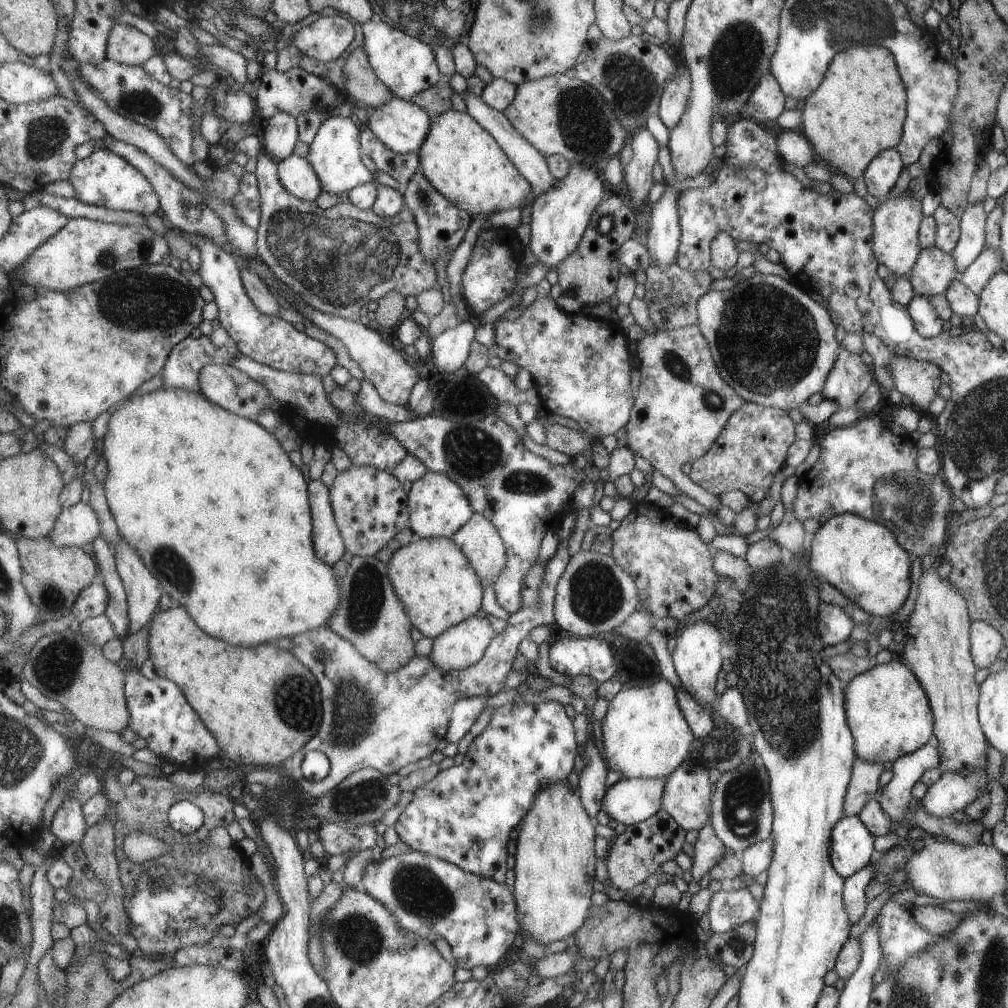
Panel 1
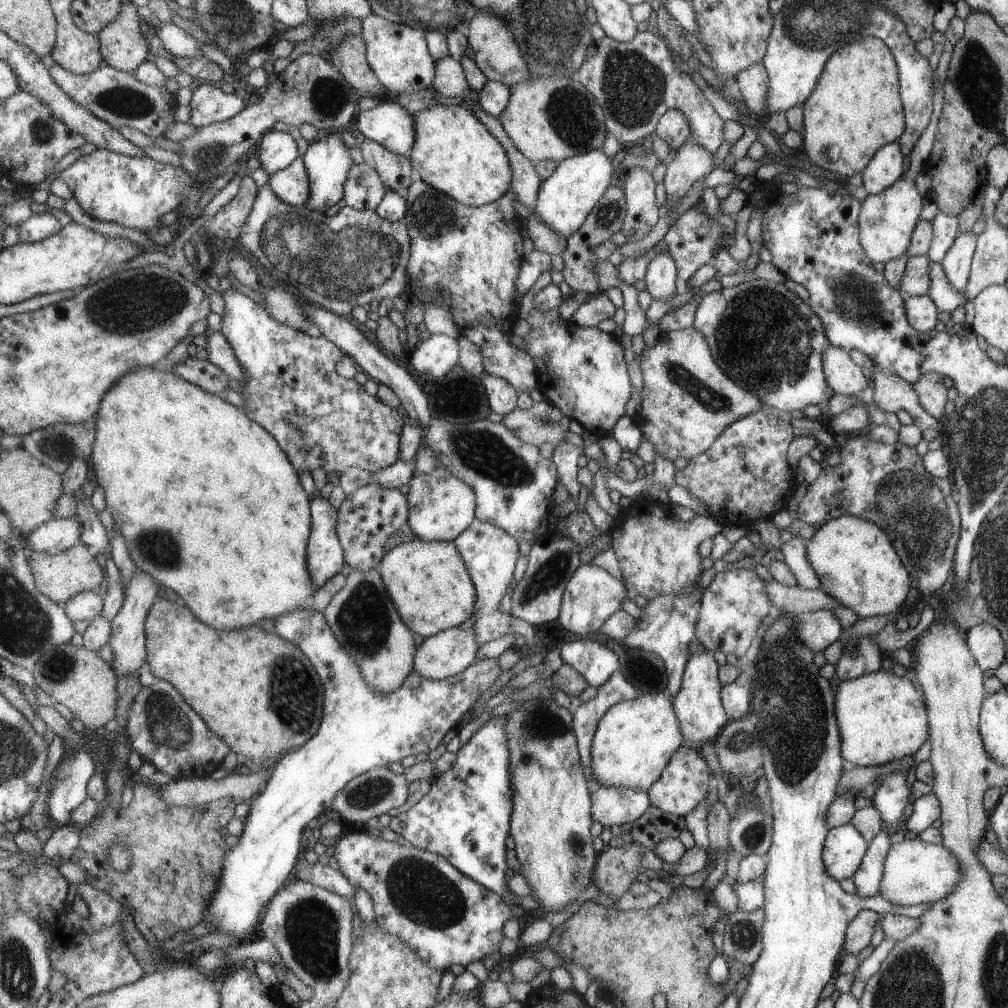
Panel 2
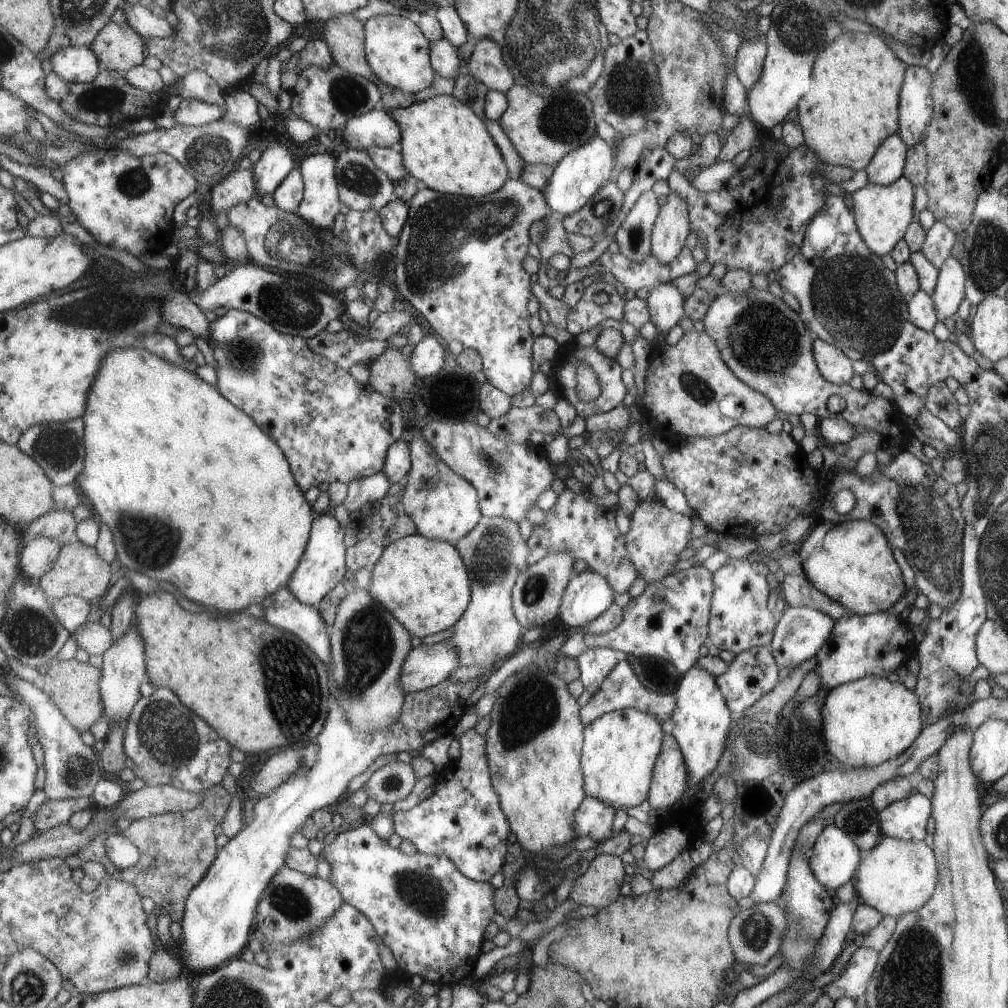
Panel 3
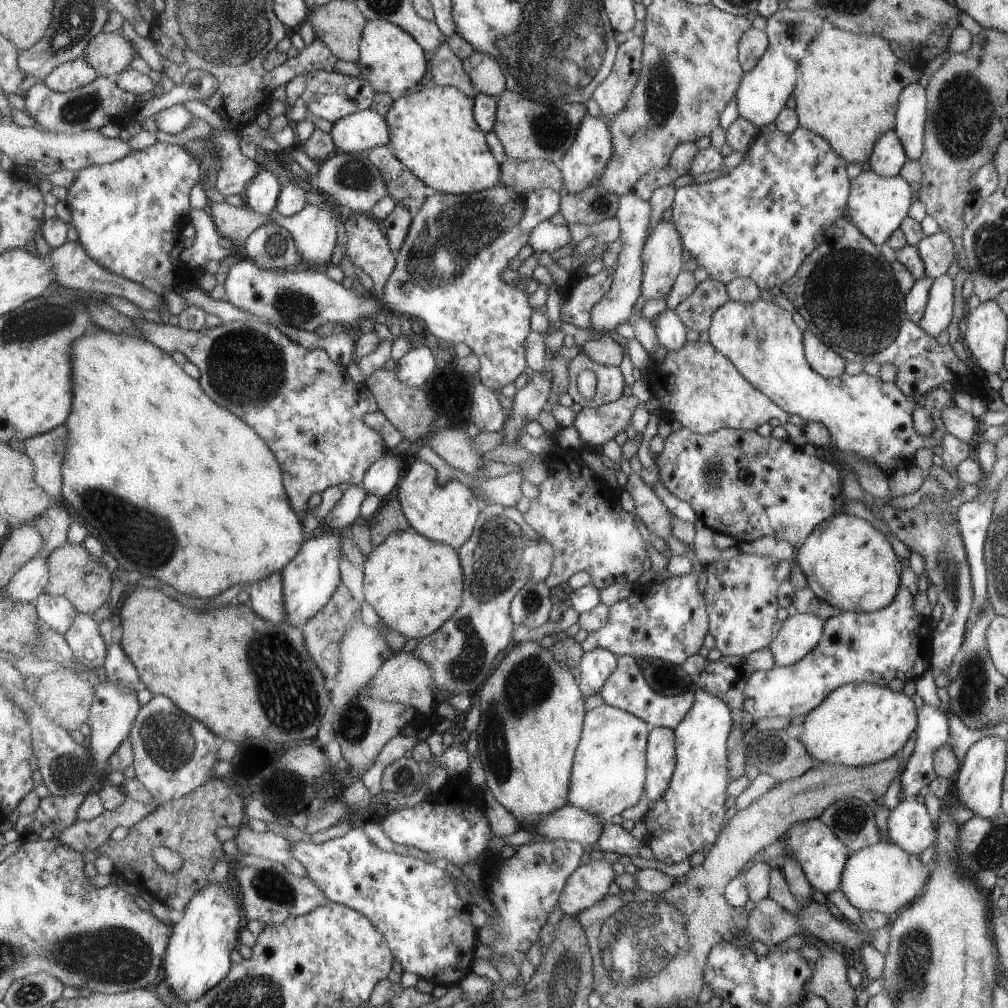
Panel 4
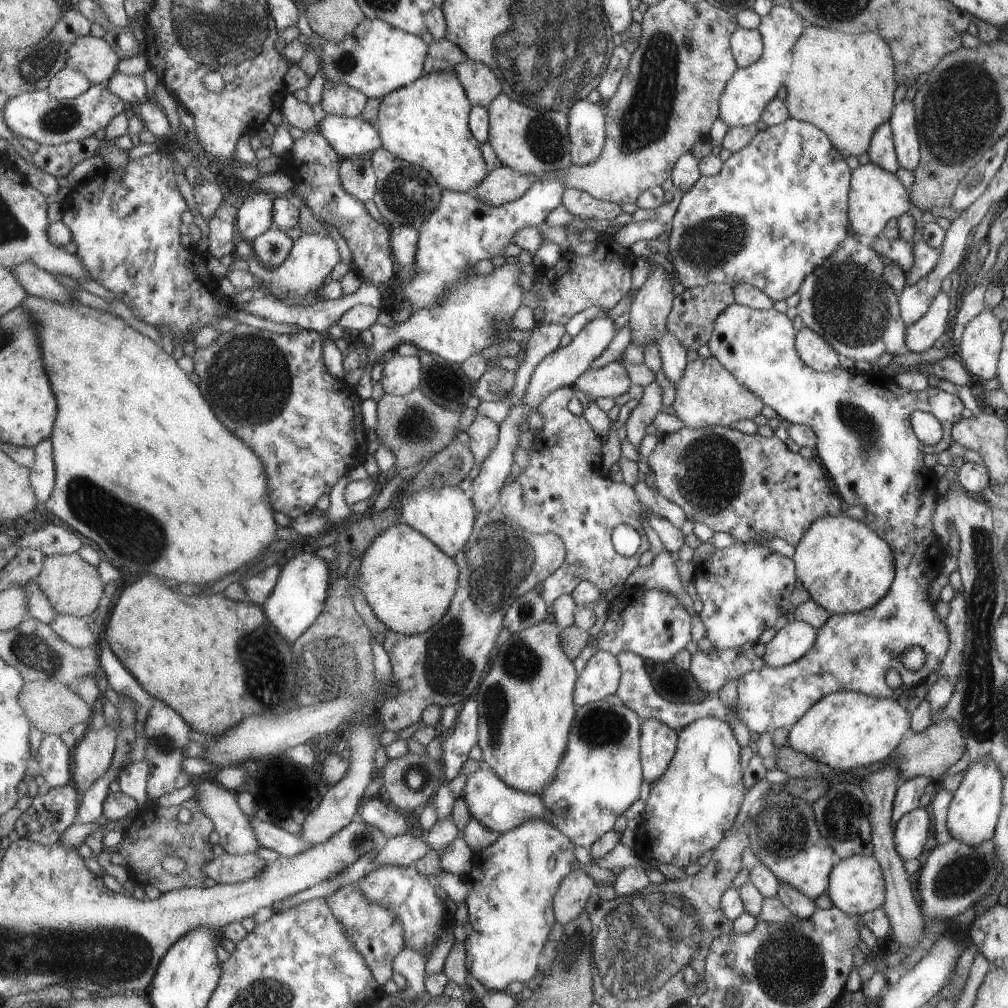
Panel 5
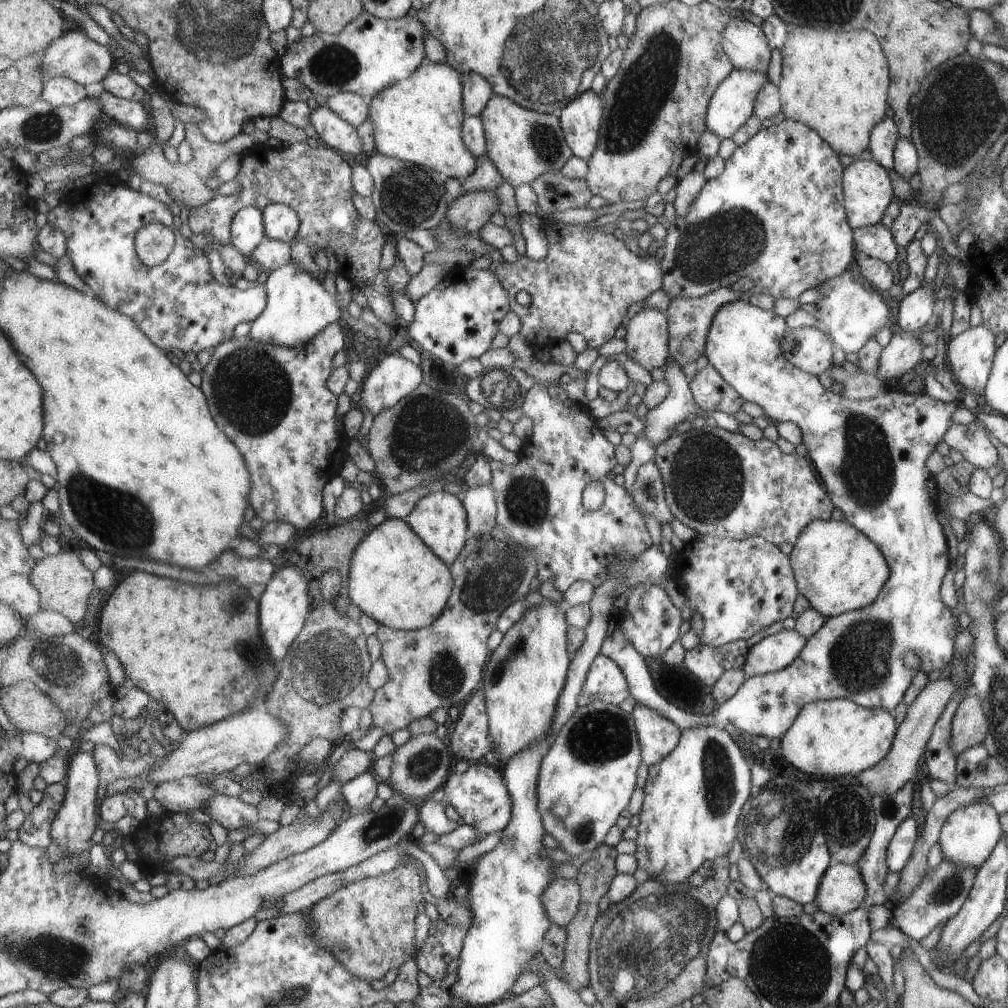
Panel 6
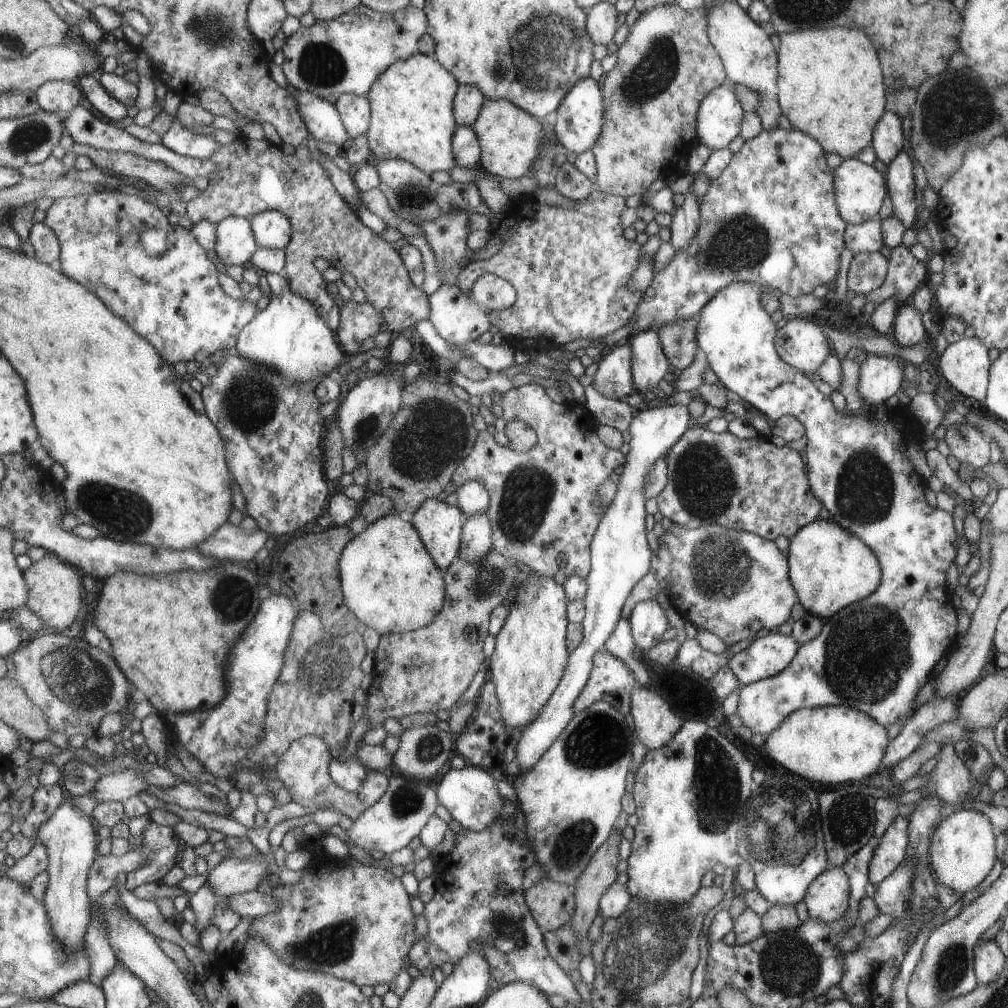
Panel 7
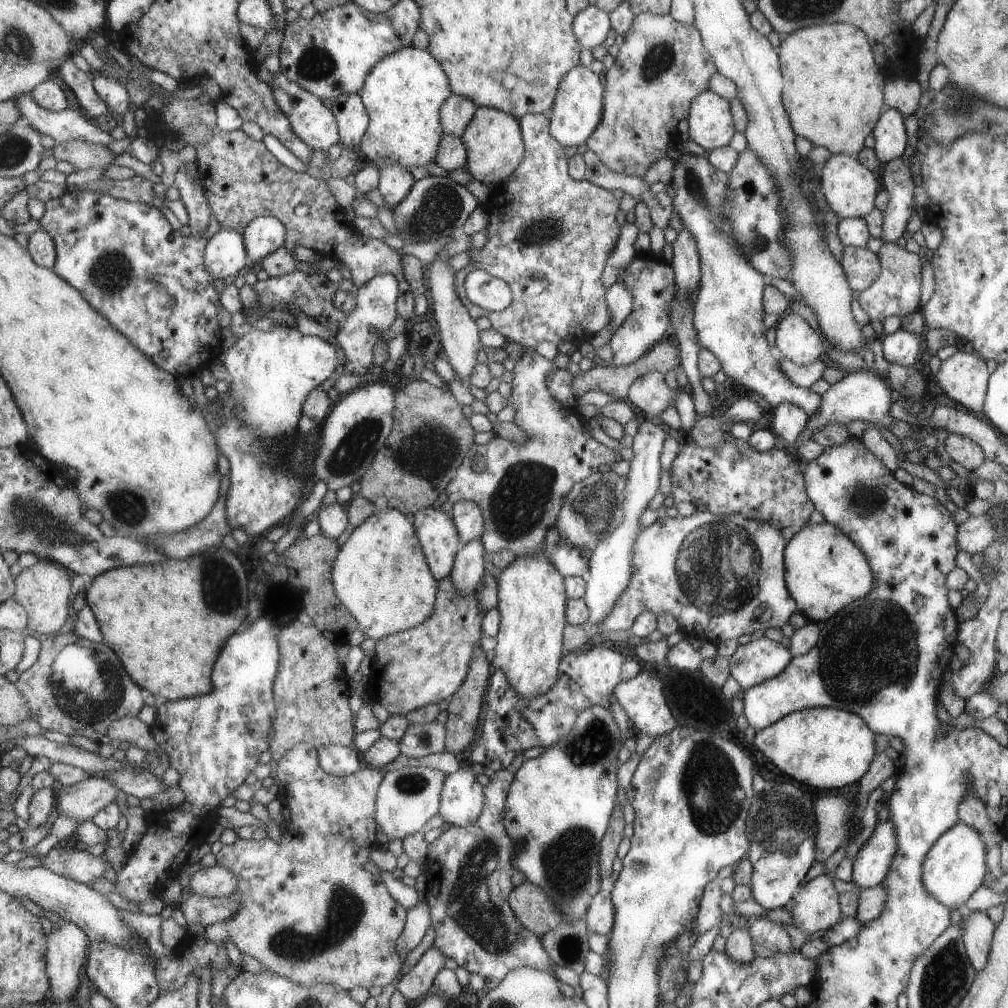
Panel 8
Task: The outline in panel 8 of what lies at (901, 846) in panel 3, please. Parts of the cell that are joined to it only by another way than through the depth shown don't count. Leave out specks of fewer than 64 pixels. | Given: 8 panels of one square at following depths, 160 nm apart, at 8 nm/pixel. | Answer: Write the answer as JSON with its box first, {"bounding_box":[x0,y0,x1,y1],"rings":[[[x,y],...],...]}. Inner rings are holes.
{"bounding_box":[787,875,841,935],"rings":[[[818,875],[798,888],[797,894],[789,899],[789,908],[787,908],[791,915],[792,925],[803,932],[803,934],[810,935],[817,930],[827,930],[836,923],[841,916],[840,909],[840,894],[835,891],[831,882],[831,877],[825,875]]]}

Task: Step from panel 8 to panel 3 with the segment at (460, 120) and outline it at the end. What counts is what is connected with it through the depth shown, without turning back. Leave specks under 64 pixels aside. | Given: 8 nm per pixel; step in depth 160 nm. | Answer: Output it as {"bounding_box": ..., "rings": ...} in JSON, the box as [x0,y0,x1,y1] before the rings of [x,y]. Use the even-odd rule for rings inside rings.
{"bounding_box":[460,39,516,93],"rings":[[[491,39],[478,41],[468,63],[461,64],[460,72],[477,79],[488,91],[507,93],[516,84],[502,46]]]}

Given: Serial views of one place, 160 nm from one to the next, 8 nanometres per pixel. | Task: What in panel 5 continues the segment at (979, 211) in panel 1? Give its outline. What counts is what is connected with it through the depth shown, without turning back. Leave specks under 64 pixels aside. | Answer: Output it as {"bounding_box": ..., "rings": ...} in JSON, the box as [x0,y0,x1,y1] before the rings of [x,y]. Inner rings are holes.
{"bounding_box":[905,290,949,353],"rings":[[[941,290],[931,300],[927,312],[908,326],[905,332],[907,351],[921,353],[927,351],[937,339],[942,339],[949,316],[949,298]]]}

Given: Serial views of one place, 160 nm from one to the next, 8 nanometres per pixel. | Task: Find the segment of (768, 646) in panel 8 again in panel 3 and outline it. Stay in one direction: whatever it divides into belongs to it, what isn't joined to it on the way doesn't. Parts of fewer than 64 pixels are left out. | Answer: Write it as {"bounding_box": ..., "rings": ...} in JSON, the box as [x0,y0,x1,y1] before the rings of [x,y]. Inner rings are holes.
{"bounding_box":[769,606,835,669],"rings":[[[786,606],[786,609],[778,617],[776,635],[773,637],[772,643],[769,644],[776,666],[779,669],[793,669],[804,660],[815,656],[824,642],[828,640],[828,636],[831,635],[834,624],[835,621],[832,617],[817,609]]]}

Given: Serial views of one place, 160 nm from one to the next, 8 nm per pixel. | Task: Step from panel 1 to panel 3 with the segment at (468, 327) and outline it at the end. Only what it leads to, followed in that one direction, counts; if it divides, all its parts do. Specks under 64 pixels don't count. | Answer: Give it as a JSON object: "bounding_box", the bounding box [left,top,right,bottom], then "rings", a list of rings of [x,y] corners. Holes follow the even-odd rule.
{"bounding_box":[409,335,445,376],"rings":[[[426,335],[411,352],[409,360],[412,369],[419,376],[437,374],[445,362],[445,348],[441,346],[437,336]]]}

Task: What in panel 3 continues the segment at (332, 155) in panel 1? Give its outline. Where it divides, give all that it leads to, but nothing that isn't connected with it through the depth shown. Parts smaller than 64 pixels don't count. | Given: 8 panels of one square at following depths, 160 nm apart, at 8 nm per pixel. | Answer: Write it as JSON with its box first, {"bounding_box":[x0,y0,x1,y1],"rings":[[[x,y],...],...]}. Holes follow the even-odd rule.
{"bounding_box":[297,152,341,231],"rings":[[[330,152],[316,153],[301,161],[306,189],[297,214],[319,230],[329,231],[341,212],[337,159]]]}

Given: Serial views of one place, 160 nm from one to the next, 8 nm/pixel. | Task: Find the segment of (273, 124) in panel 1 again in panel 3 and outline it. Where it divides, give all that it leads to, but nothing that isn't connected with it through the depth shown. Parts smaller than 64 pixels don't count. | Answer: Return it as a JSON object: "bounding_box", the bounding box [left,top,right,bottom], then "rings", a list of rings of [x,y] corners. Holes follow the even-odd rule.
{"bounding_box":[252,142,296,194],"rings":[[[283,142],[271,143],[263,150],[260,159],[252,165],[259,194],[273,194],[296,168],[292,152]]]}

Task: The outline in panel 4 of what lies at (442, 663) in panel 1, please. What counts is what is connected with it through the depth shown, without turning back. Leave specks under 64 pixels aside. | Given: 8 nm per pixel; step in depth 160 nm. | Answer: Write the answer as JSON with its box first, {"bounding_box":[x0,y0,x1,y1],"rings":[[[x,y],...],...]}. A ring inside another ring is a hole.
{"bounding_box":[367,652,436,719],"rings":[[[398,652],[391,657],[377,672],[377,676],[373,676],[373,680],[367,686],[367,696],[385,700],[385,702],[401,702],[405,705],[415,707],[421,717],[425,719],[435,717],[436,701],[433,688],[433,668],[415,656],[415,652]]]}

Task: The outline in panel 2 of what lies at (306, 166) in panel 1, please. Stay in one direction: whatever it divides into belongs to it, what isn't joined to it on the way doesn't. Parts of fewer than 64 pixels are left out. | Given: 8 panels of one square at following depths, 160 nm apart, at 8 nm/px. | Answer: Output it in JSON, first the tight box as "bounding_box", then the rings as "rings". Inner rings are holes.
{"bounding_box":[269,157,311,206],"rings":[[[300,157],[288,169],[269,176],[273,192],[290,205],[303,206],[309,200],[311,187],[305,161]]]}

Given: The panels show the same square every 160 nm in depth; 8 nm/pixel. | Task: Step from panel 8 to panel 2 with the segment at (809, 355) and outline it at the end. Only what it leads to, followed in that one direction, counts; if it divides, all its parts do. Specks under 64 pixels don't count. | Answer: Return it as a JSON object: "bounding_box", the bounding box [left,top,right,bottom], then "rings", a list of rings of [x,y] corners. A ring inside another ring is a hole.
{"bounding_box":[821,344,871,397],"rings":[[[832,344],[821,352],[821,369],[825,383],[837,395],[858,397],[863,388],[871,385],[871,381],[861,375],[861,369],[851,361],[848,351]]]}

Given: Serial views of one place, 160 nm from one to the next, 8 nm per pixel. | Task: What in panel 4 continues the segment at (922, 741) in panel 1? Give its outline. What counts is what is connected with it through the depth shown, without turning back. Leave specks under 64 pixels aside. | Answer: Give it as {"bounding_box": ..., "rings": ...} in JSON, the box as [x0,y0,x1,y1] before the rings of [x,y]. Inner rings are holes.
{"bounding_box":[797,682,916,768],"rings":[[[867,682],[846,683],[829,692],[829,695],[805,716],[802,725],[803,732],[797,739],[802,746],[805,746],[805,751],[813,756],[813,760],[849,768],[869,766],[887,760],[889,756],[895,756],[897,750],[907,740],[907,734],[911,730],[916,730],[915,706],[911,698],[907,698],[903,692],[893,692],[887,686],[877,686]]]}

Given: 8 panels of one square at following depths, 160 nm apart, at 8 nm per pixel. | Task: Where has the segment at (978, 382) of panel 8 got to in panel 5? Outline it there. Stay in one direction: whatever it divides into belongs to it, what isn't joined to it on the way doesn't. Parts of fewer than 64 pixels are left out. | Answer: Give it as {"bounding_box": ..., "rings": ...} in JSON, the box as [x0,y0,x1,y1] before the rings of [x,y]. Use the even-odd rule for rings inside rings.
{"bounding_box":[957,306,1003,381],"rings":[[[985,306],[980,314],[965,324],[958,342],[960,355],[957,358],[976,380],[987,381],[997,374],[1003,342],[1000,322],[990,308]]]}

